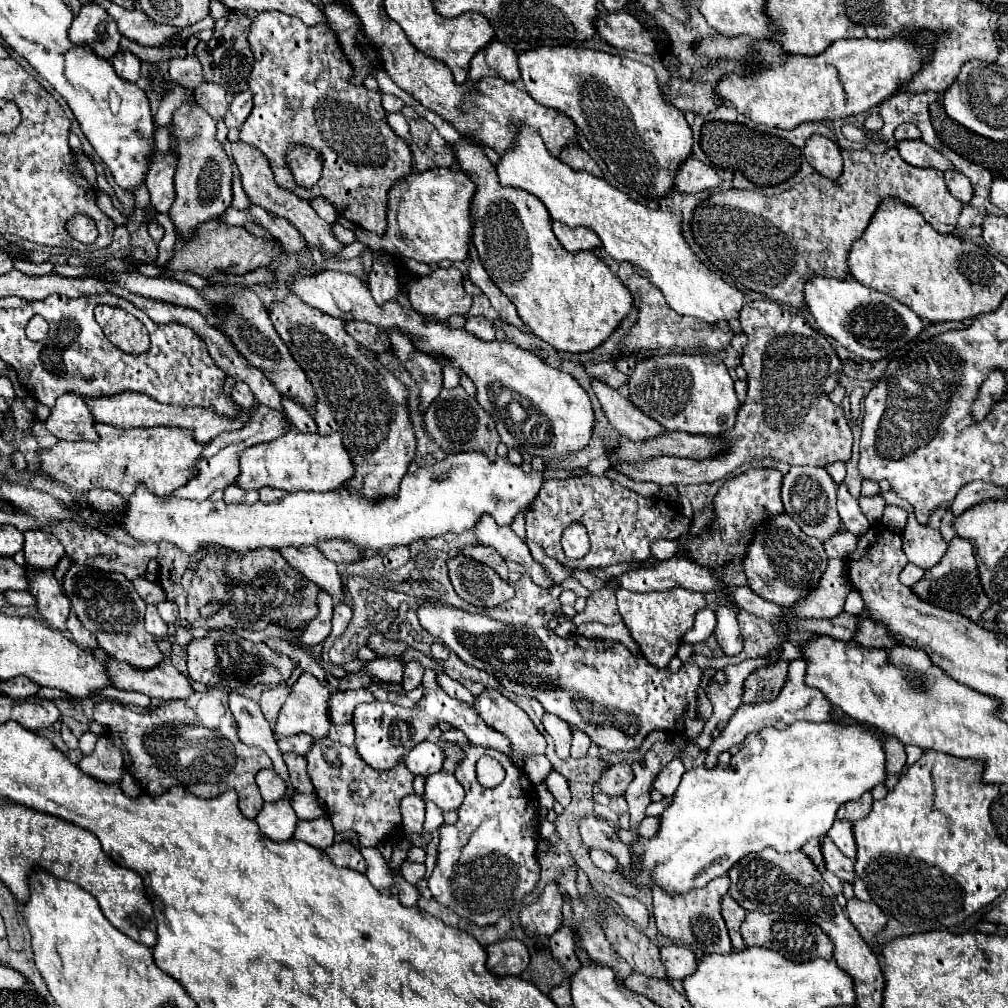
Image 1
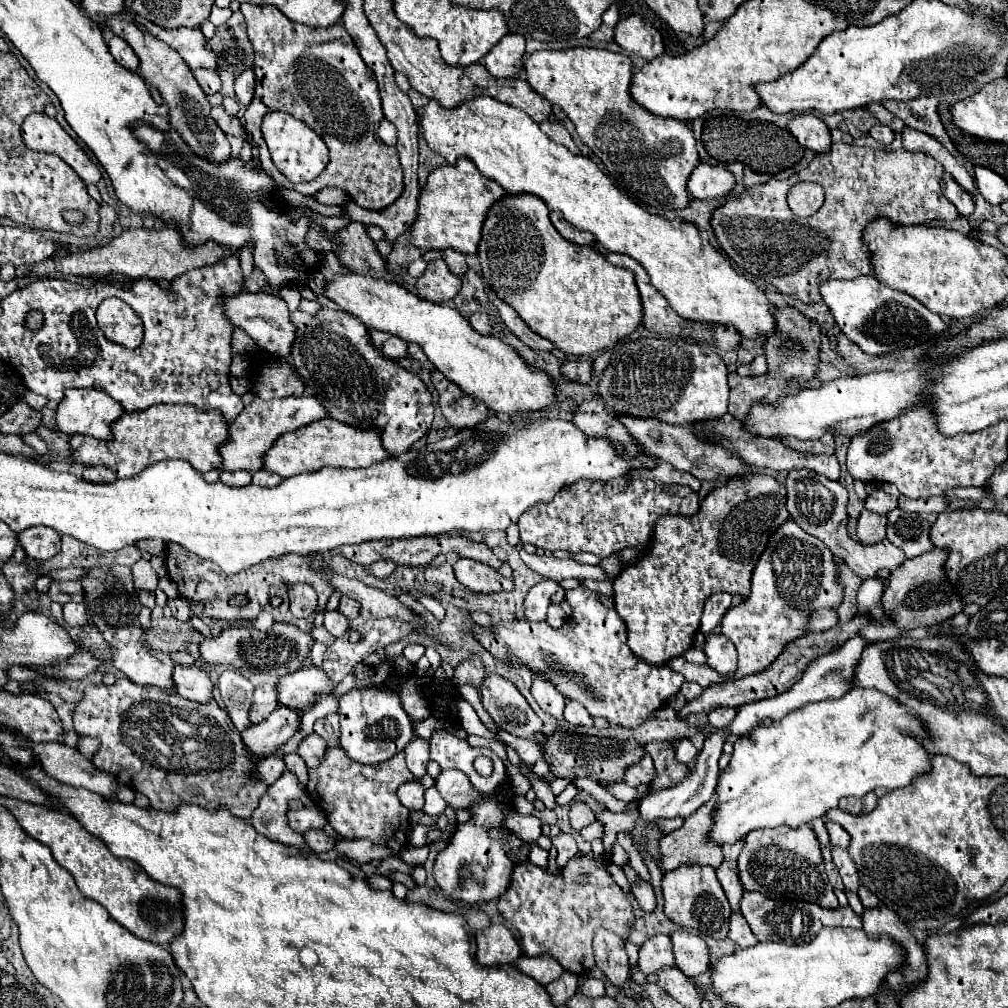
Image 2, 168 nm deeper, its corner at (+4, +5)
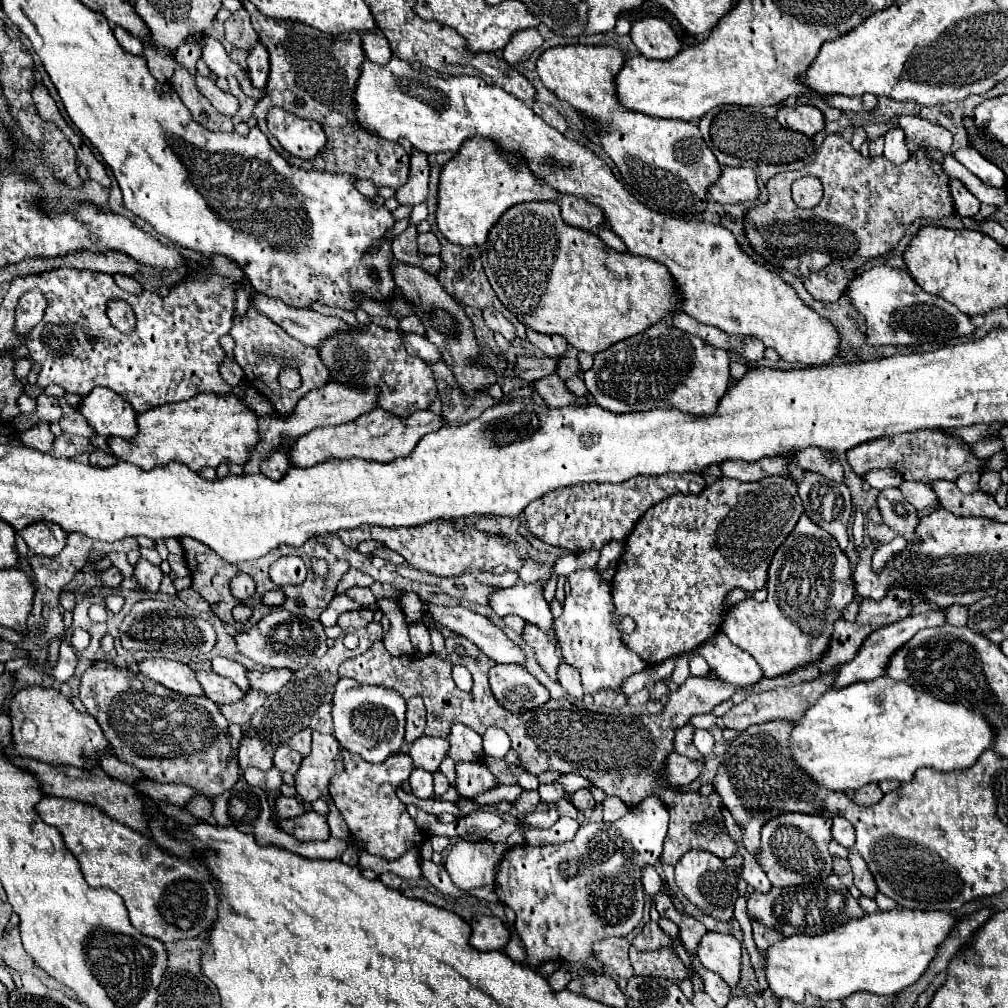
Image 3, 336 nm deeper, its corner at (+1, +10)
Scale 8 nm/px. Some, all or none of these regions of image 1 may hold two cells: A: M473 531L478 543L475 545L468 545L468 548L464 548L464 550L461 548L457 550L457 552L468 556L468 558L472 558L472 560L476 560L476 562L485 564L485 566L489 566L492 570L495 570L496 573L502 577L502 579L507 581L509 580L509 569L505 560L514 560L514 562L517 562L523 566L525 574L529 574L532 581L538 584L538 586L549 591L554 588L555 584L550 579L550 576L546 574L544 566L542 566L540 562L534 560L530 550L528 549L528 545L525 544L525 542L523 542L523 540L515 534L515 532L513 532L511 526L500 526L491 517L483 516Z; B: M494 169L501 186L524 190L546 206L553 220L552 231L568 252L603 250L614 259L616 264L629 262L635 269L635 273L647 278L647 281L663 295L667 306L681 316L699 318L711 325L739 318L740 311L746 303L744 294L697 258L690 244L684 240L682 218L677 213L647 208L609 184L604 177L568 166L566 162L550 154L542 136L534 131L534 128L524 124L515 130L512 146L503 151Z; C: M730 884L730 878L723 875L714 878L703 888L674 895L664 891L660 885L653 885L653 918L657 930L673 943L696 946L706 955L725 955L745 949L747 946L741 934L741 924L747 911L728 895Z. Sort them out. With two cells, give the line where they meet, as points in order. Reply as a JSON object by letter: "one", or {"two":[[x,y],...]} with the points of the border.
{"A":{"two":[[478,543],[493,547],[505,559]]},"B":{"two":[[553,221],[561,221],[571,228],[583,226],[591,229],[597,235],[602,249]]},"C":{"two":[[727,893],[721,900],[720,912],[731,946],[734,949]]}}

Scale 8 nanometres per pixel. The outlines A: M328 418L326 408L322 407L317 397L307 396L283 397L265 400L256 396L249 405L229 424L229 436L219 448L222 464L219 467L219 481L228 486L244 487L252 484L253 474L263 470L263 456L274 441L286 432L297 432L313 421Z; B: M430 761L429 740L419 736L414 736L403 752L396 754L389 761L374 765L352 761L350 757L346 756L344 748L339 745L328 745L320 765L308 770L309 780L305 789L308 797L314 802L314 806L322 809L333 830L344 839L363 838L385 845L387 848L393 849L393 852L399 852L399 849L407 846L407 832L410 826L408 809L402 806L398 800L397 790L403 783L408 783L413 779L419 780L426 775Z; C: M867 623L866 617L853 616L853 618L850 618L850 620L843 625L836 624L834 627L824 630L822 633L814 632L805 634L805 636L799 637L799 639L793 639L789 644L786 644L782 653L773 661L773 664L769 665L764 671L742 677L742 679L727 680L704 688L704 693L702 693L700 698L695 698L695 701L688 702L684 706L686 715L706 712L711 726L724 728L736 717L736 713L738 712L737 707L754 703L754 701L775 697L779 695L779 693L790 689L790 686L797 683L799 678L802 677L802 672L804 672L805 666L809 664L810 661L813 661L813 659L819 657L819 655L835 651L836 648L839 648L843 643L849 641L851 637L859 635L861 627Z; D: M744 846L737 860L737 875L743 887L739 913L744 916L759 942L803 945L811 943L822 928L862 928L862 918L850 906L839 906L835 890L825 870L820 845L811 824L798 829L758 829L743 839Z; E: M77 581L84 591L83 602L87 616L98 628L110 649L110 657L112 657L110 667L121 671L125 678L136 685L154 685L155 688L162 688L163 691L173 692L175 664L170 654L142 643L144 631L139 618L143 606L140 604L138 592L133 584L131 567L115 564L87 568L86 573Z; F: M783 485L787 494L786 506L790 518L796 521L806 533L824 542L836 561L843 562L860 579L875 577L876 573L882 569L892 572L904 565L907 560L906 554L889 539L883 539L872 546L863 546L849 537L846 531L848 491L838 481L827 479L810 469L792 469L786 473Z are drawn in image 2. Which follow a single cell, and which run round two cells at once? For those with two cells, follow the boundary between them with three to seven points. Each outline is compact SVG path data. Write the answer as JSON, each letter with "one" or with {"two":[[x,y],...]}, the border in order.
{"A":{"two":[[220,470],[242,469],[252,474]]},"B":{"two":[[403,752],[404,762],[414,778]]},"C":{"two":[[736,708],[718,705],[707,713]]},"D":{"two":[[743,892],[759,891],[768,897],[804,900],[823,908],[834,909],[839,906]]},"E":"one","F":"one"}

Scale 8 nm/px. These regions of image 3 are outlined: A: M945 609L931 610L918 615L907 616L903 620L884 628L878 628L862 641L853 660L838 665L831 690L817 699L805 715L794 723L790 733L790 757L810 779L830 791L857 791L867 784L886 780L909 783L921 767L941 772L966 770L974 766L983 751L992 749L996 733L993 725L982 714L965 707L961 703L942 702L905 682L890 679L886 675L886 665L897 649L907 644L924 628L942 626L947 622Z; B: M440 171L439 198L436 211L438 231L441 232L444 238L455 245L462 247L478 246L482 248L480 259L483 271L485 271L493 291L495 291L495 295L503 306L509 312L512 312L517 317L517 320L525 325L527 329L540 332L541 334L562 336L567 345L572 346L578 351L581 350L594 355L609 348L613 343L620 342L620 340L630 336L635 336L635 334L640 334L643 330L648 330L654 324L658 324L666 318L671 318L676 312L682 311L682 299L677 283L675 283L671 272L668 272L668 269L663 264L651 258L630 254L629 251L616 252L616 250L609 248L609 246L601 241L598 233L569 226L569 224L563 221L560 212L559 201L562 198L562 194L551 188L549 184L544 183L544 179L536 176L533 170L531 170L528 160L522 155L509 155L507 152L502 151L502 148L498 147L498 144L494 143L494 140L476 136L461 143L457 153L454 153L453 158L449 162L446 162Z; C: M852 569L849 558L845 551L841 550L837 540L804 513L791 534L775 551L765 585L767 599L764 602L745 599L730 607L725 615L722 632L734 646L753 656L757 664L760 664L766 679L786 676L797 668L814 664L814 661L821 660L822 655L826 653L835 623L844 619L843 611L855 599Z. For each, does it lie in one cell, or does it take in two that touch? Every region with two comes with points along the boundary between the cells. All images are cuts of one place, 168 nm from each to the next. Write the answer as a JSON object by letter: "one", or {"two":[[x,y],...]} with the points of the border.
{"A":{"two":[[885,675],[858,681],[831,689]]},"B":{"two":[[558,202],[550,200],[525,201],[512,205],[491,226],[482,248]]},"C":"one"}

